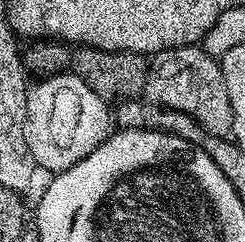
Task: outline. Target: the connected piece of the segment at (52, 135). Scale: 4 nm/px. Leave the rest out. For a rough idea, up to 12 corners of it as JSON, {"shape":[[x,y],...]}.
{"shape":[[74,74],[33,82],[26,141],[37,168],[70,169],[114,131]]}

